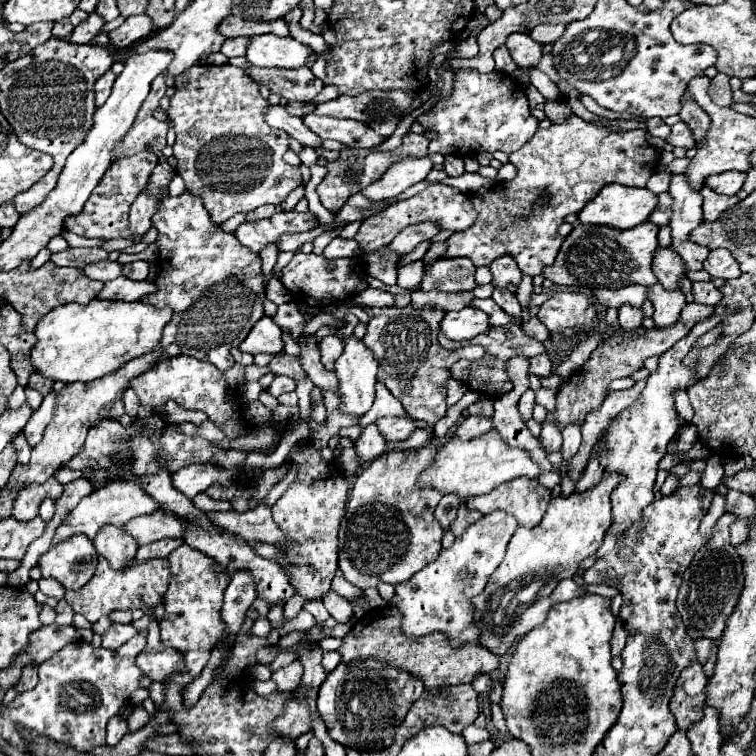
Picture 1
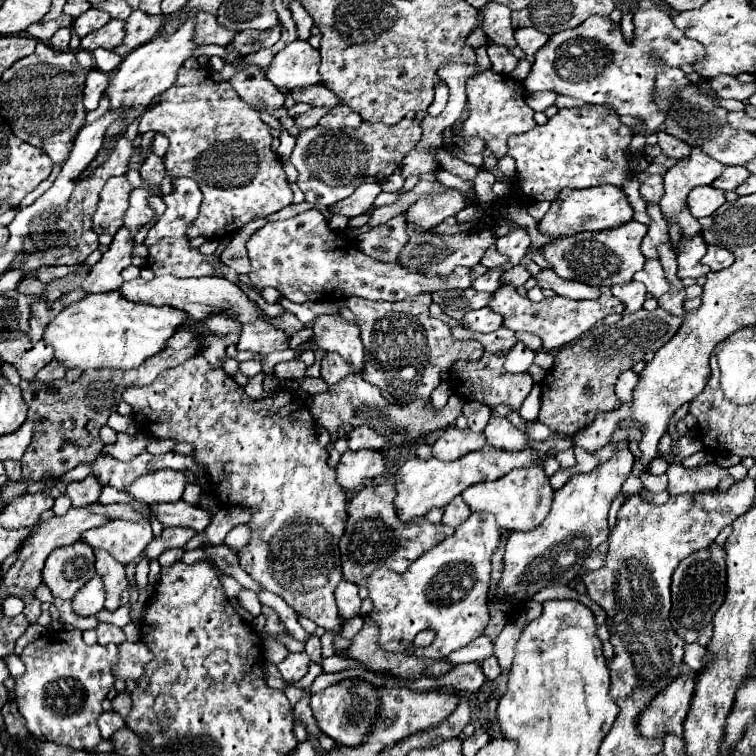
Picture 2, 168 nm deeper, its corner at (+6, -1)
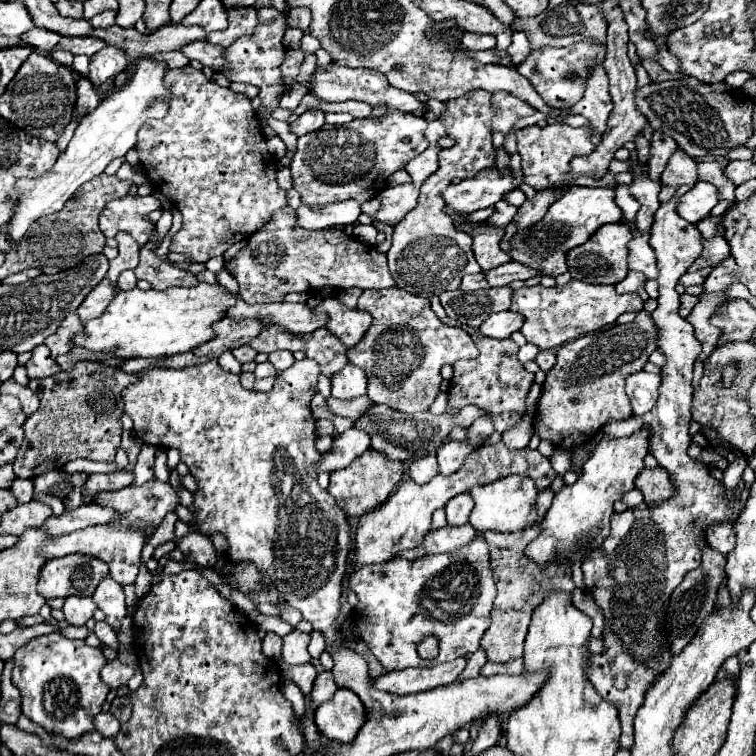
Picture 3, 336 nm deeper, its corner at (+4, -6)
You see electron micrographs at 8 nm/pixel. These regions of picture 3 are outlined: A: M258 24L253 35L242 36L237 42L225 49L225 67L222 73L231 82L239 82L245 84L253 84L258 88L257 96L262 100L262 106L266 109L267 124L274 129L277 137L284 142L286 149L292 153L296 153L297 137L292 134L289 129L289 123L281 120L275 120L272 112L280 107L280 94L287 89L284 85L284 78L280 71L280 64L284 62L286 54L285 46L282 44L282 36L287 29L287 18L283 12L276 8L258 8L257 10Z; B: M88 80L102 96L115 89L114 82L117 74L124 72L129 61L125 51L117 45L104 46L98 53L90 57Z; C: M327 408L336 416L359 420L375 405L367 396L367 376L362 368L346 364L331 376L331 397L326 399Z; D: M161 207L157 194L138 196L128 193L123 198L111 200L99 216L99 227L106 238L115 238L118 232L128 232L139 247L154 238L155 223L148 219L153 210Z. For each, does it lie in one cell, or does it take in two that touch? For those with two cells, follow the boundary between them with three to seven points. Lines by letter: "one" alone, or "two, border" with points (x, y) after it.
A: one
B: one
C: two, border (366, 395), (360, 395), (351, 399), (340, 399), (333, 395), (331, 396)
D: one

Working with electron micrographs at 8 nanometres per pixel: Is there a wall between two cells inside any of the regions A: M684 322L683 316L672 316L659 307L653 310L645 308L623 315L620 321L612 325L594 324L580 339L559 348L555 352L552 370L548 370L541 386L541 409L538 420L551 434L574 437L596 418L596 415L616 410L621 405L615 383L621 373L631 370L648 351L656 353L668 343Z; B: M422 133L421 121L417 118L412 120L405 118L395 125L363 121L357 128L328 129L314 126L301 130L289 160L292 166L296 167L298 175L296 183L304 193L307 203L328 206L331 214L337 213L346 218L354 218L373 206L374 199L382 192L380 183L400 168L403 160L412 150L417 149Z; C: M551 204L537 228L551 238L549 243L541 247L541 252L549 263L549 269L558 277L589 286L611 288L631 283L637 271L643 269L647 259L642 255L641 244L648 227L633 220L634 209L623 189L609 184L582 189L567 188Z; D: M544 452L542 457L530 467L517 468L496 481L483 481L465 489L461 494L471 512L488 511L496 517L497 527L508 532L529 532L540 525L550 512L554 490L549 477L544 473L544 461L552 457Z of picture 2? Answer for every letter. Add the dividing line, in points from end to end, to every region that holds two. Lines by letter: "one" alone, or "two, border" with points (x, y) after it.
A: one
B: two, border (379, 184), (377, 182), (362, 182), (348, 196), (329, 207)
C: two, border (632, 220), (628, 220), (615, 228), (592, 231), (583, 230), (551, 239)
D: one

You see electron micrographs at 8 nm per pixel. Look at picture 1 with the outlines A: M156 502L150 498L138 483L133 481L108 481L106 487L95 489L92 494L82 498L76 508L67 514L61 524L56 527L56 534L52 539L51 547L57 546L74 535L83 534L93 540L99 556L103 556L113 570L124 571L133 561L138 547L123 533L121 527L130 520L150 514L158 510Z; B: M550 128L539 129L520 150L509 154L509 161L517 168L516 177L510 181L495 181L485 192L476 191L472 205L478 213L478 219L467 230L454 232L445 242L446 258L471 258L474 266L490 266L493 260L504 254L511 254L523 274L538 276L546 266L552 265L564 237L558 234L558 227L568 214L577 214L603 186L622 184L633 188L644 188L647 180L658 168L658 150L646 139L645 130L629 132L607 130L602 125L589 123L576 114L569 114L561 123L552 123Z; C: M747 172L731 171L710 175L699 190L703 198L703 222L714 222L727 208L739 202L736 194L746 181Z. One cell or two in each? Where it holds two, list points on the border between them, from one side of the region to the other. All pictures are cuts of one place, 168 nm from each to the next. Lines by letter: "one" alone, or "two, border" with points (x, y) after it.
A: two, border (120, 527), (107, 524), (93, 539)
B: one
C: two, border (705, 185), (707, 184), (719, 193), (735, 195)

